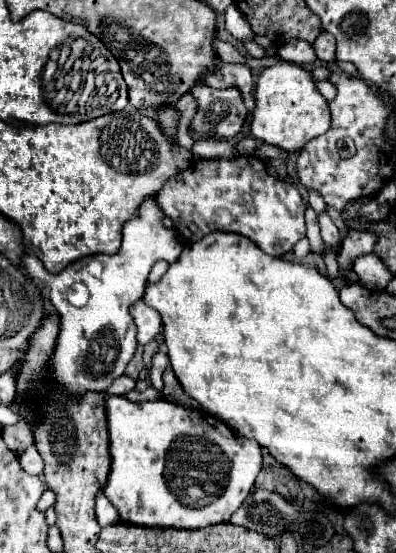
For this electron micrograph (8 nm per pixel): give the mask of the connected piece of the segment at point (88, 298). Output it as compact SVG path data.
M150 195L138 207L136 217L126 221L124 231L122 231L124 233L122 245L116 255L94 255L94 257L80 259L58 275L48 273L46 267L42 265L42 261L38 261L38 257L34 257L32 253L26 253L26 257L22 259L22 267L28 271L28 275L34 281L44 281L50 287L50 301L56 307L56 311L60 313L60 335L58 335L56 349L54 349L54 355L50 361L50 371L52 371L54 383L62 391L78 393L78 395L82 395L86 391L106 391L116 377L124 375L126 365L132 359L136 345L138 345L136 325L134 325L128 309L134 301L138 301L144 295L144 289L148 285L148 273L150 273L152 265L158 259L172 263L180 257L180 253L184 249L184 243L180 239L176 239L176 233L172 229L164 227L162 219L164 219L164 213L162 213L162 209L158 209L158 195Z

